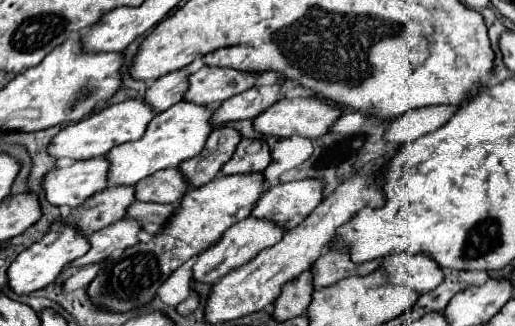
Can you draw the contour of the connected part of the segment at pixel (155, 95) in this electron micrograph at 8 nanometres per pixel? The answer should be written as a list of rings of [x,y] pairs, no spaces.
[[[171,72],[147,86],[145,102],[159,114],[173,104],[183,100],[183,94],[187,90],[187,74],[185,72]]]

